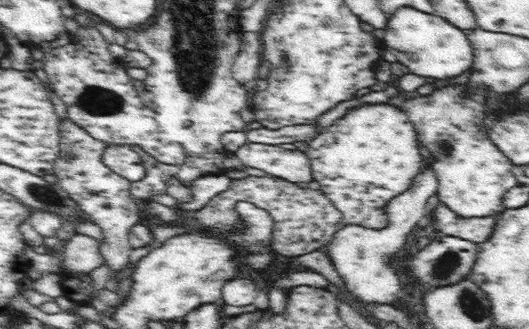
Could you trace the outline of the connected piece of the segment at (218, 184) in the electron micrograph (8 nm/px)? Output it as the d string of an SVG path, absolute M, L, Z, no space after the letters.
M224 173L220 175L202 175L190 184L192 191L192 201L182 202L178 207L178 212L191 214L193 211L201 209L218 193L229 188L231 179Z

